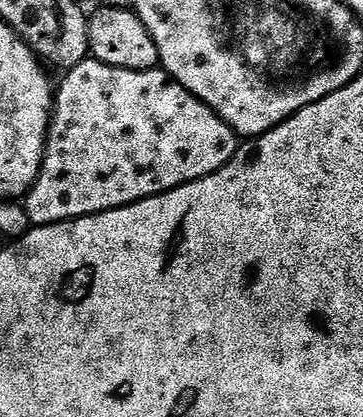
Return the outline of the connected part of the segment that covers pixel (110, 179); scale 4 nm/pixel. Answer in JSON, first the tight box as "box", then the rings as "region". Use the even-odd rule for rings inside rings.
{"box":[23,59,239,226],"region":[[[87,59],[62,77],[65,78],[61,85],[59,81],[55,93],[41,173],[23,198],[30,226],[94,217],[96,213],[166,193],[219,171],[237,154],[239,138],[233,128],[160,67],[127,71]]]}

